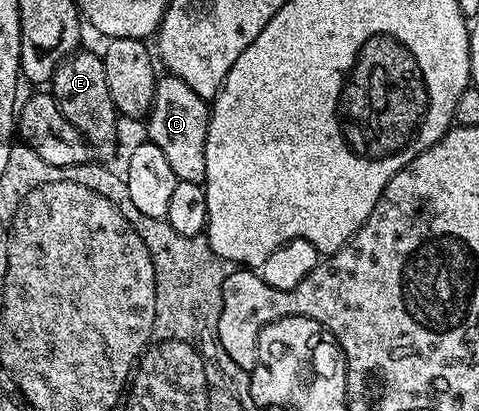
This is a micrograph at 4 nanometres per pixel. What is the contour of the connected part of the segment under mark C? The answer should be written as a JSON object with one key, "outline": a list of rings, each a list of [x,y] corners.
{"outline":[[[163,75],[155,84],[155,102],[146,118],[146,136],[165,151],[165,157],[175,169],[175,176],[184,181],[199,181],[207,168],[207,128],[209,105],[193,87],[180,77]]]}

